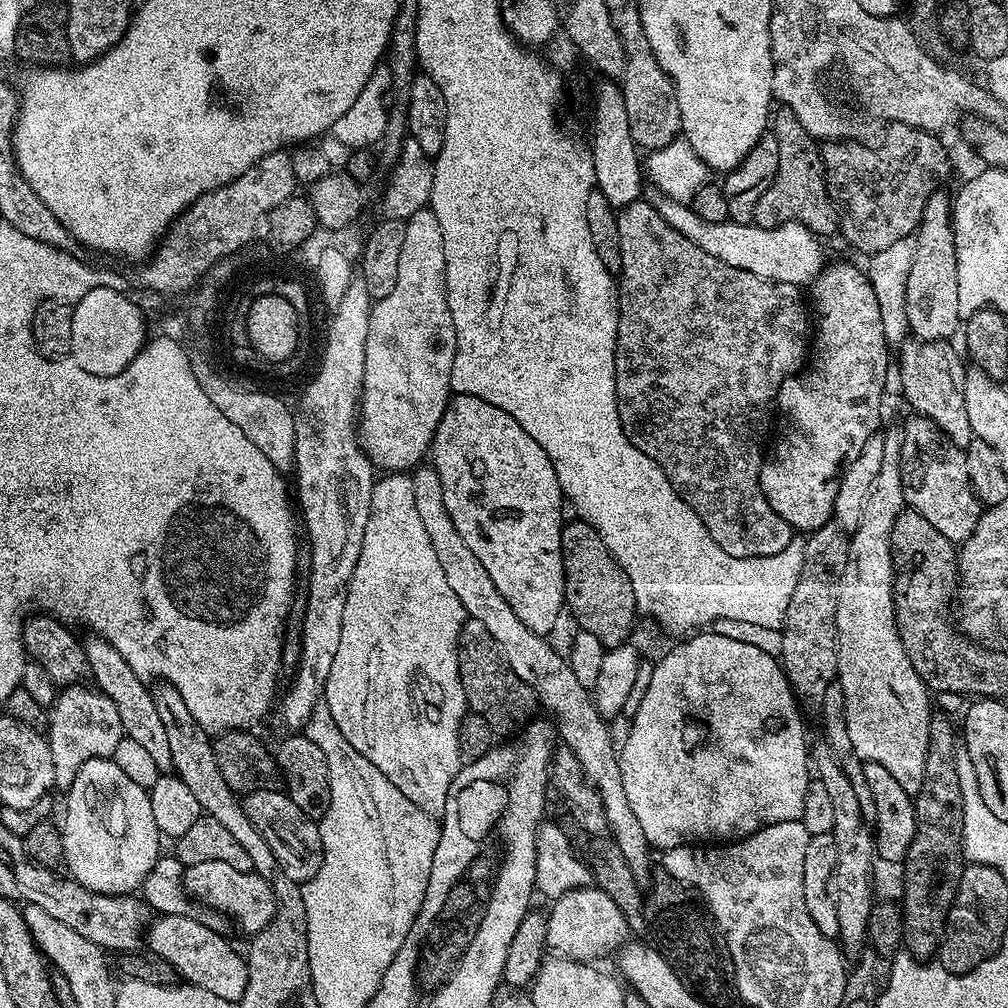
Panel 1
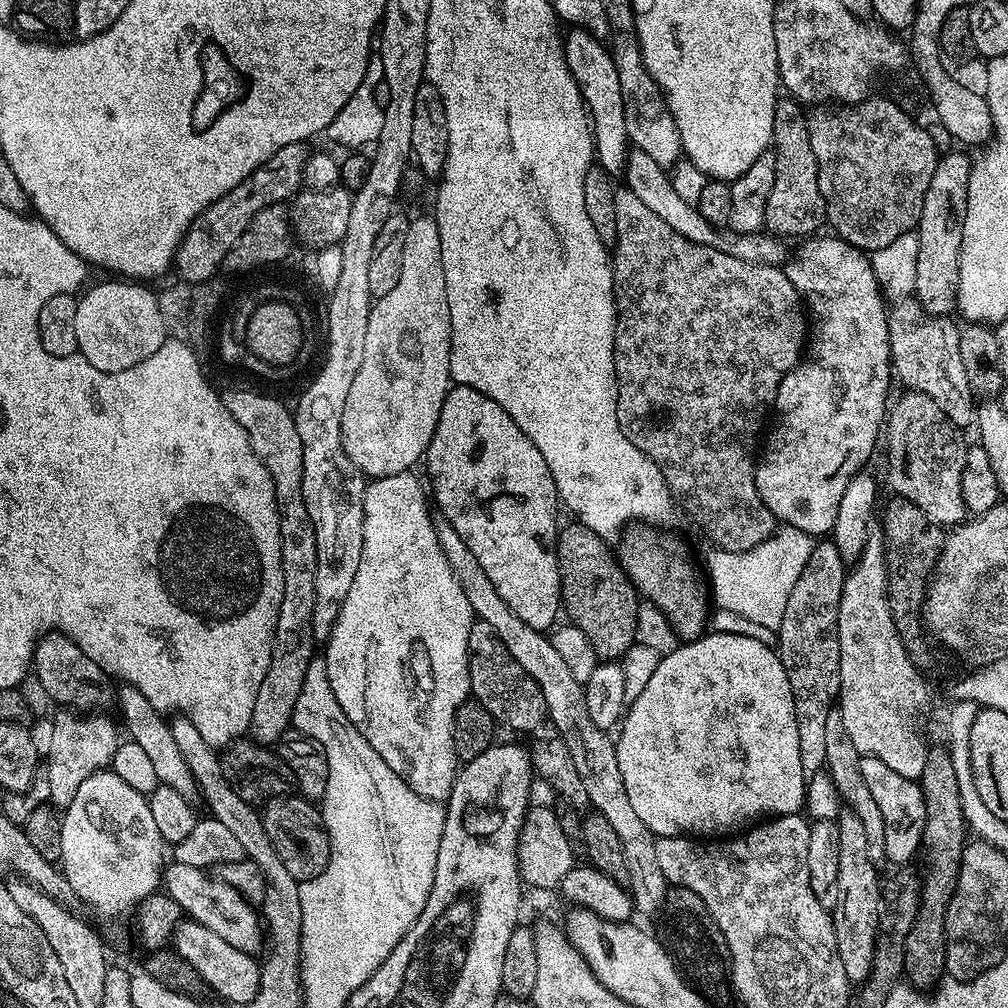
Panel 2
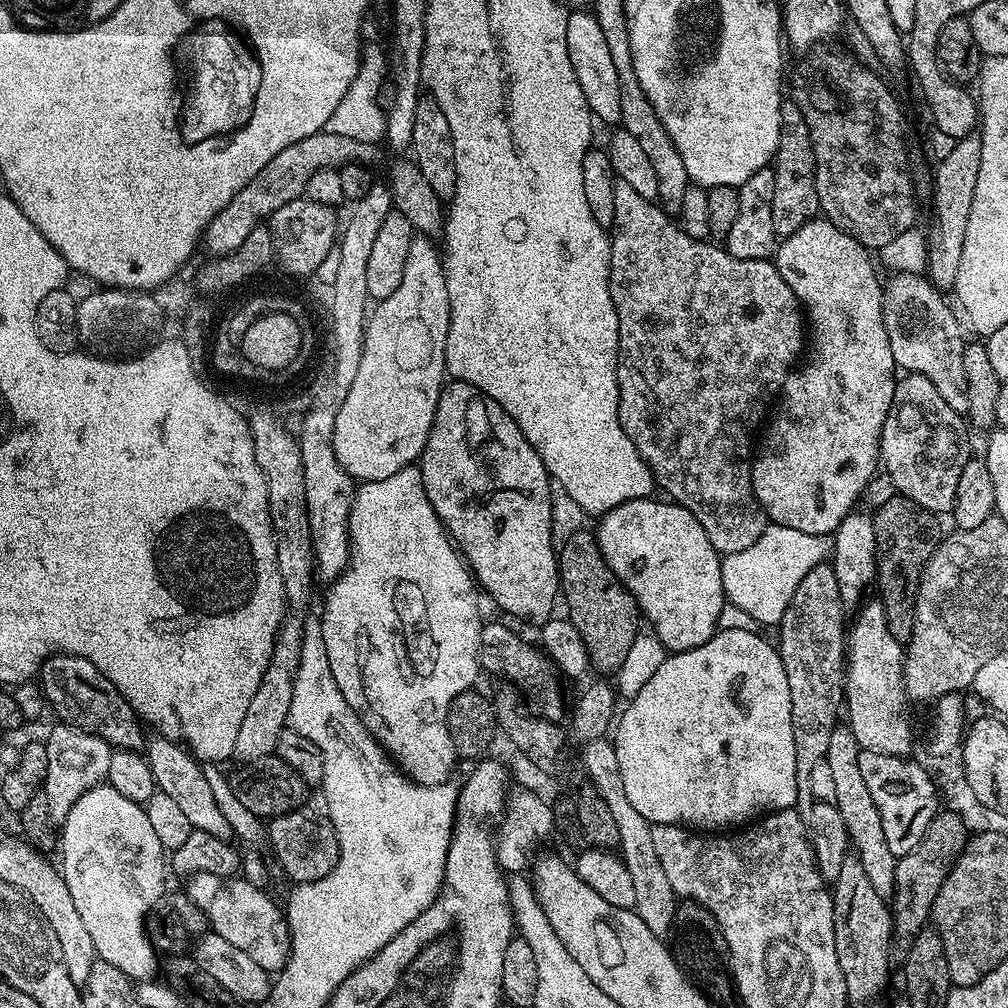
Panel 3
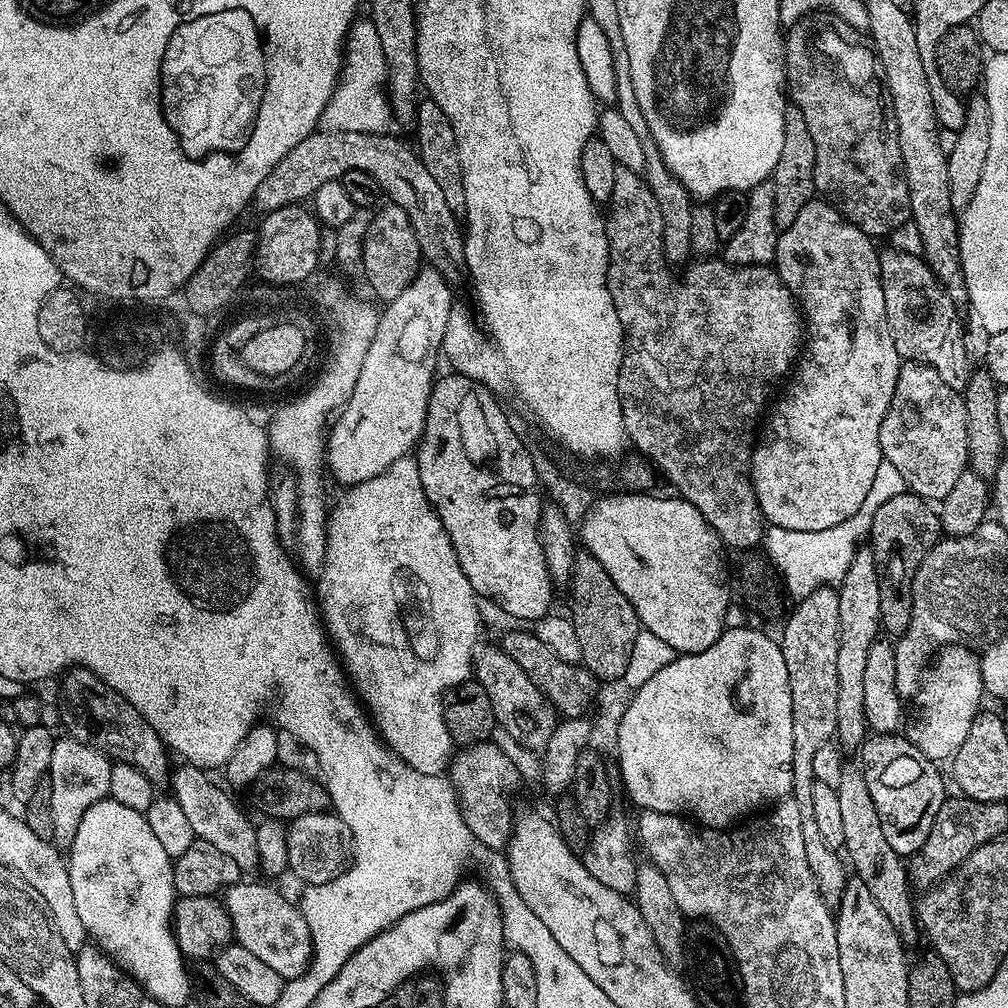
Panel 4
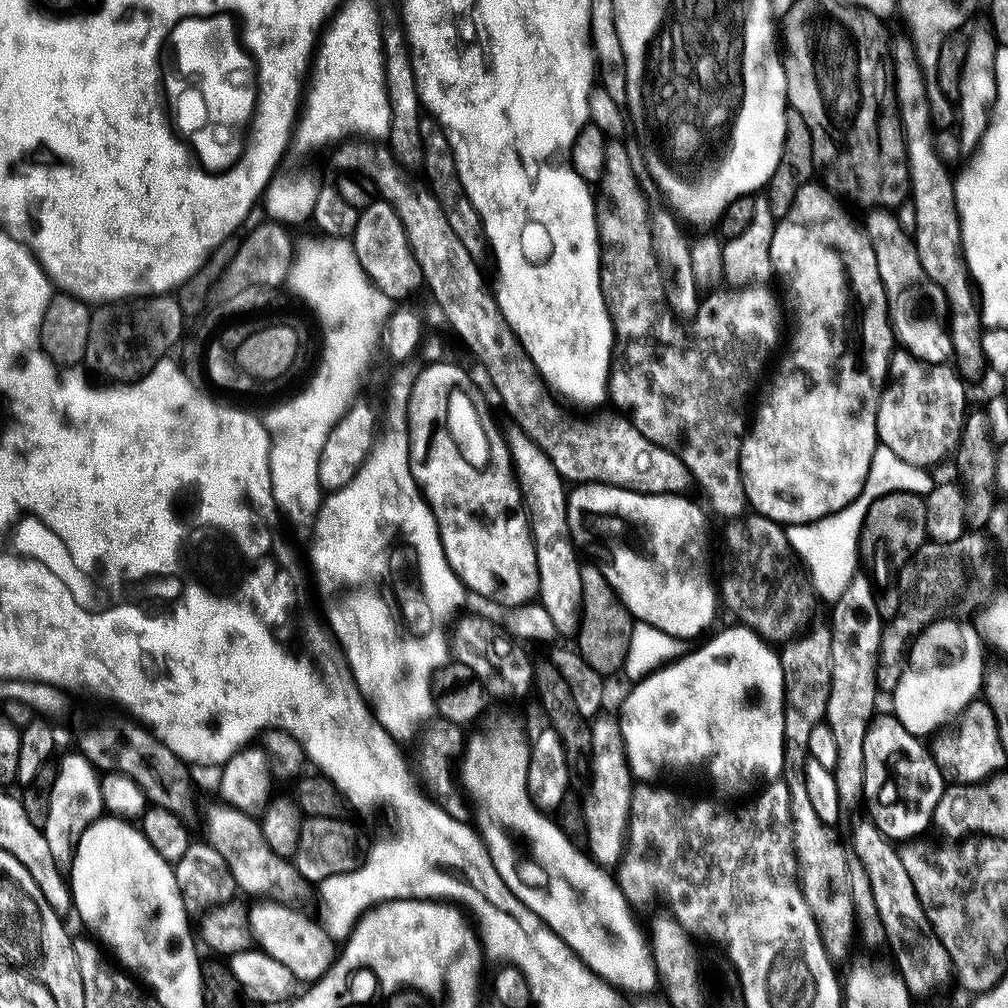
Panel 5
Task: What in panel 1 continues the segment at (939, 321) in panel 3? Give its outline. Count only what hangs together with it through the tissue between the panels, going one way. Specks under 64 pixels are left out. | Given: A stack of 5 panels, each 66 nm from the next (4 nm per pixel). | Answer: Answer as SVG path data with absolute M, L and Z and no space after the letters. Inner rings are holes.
M915 338L905 339L899 345L900 388L908 399L911 411L938 425L945 438L960 448L967 448L974 439L970 430L970 418L966 418L966 398L964 397L965 361L961 353L951 348L951 343L943 340L922 341Z

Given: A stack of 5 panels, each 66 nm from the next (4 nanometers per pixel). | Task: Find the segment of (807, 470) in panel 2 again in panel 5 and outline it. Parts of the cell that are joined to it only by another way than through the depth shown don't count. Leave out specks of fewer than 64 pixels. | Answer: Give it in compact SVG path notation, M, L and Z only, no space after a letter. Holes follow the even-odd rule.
M809 182L802 186L802 190L798 190L798 194L794 194L792 199L792 205L790 210L786 210L786 214L779 217L776 222L776 229L774 230L774 238L770 242L770 258L772 259L772 271L774 273L775 279L778 281L780 279L780 284L784 287L784 292L788 295L788 304L786 300L786 308L792 311L792 333L787 333L786 344L788 340L788 349L784 352L784 357L780 361L777 359L776 373L772 376L772 381L768 384L768 393L760 400L760 405L755 405L754 415L750 420L750 427L745 431L744 438L740 442L740 473L744 475L744 490L748 494L748 503L750 505L751 511L758 516L765 516L767 519L772 520L774 523L787 526L789 524L809 524L815 520L821 520L826 518L830 514L835 512L840 512L848 505L850 502L854 502L854 498L858 498L858 494L862 490L862 486L866 482L866 474L870 474L870 458L874 458L874 450L876 449L878 443L878 437L876 434L876 419L878 418L878 402L880 401L880 395L884 392L884 385L888 382L888 363L892 357L894 351L894 337L892 335L892 324L888 320L888 299L886 298L886 290L882 286L882 278L878 272L878 258L874 254L874 246L872 245L872 239L868 237L867 231L863 227L860 228L856 225L856 220L843 208L841 197L837 193L833 192L830 188L825 188L823 183L820 182Z

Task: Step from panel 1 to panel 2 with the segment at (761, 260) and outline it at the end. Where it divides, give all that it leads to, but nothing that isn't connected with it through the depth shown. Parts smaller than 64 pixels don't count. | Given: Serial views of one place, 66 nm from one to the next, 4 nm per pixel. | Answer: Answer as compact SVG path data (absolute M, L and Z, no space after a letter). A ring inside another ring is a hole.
M629 147L628 157L625 160L622 171L623 178L623 183L627 188L653 214L658 214L658 218L662 218L662 222L666 222L666 226L670 226L670 230L678 230L678 234L682 234L682 238L690 238L690 242L698 242L702 246L717 248L734 258L745 260L751 264L773 264L780 266L785 263L786 255L784 256L784 248L780 245L783 243L777 237L771 234L721 230L710 222L706 222L706 218L702 218L702 214L696 209L695 205L687 204L682 200L681 195L678 194L675 186L672 185L671 175L669 175L665 168L658 166L658 162L654 162L654 158L650 158L650 154L646 154L637 148Z

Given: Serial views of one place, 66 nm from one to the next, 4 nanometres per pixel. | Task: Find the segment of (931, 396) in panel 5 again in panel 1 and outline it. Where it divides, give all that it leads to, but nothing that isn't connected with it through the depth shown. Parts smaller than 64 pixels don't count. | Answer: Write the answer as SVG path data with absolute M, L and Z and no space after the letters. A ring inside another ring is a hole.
M915 414L909 417L902 424L900 437L900 477L905 505L922 514L938 534L953 542L963 542L970 538L982 511L980 499L973 494L968 481L964 449L950 443L933 420Z

